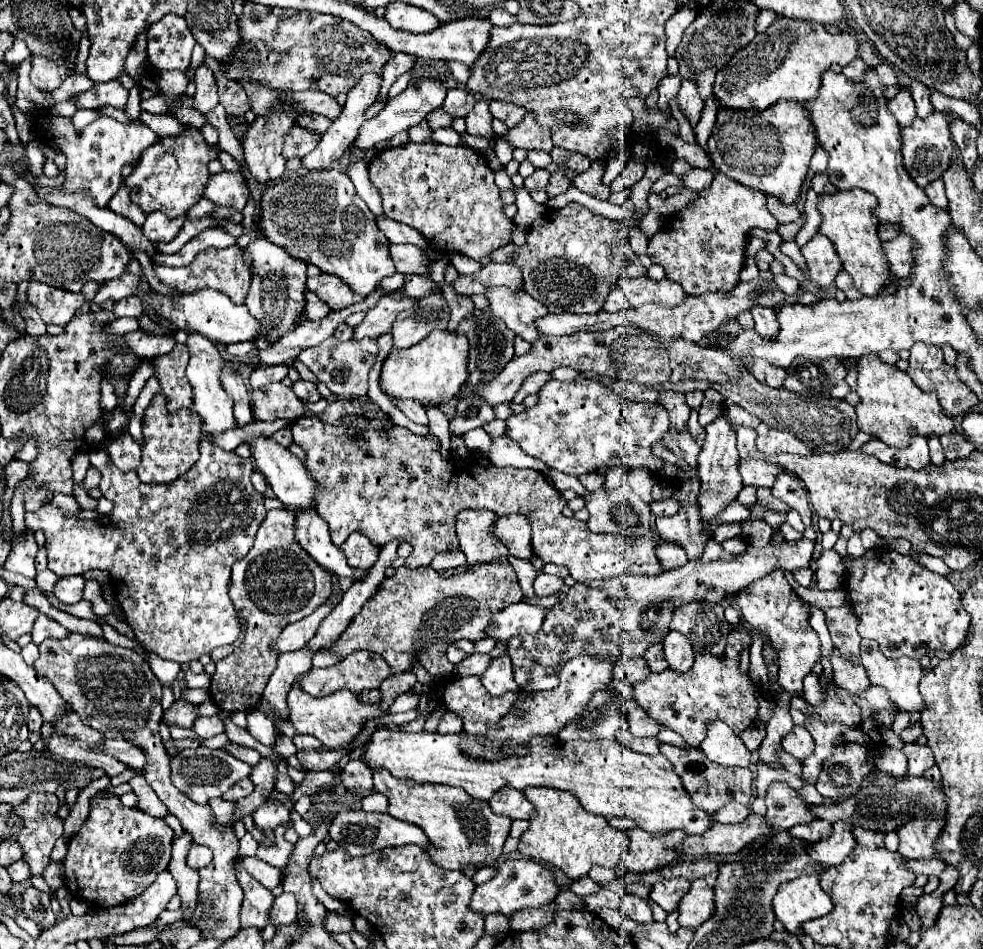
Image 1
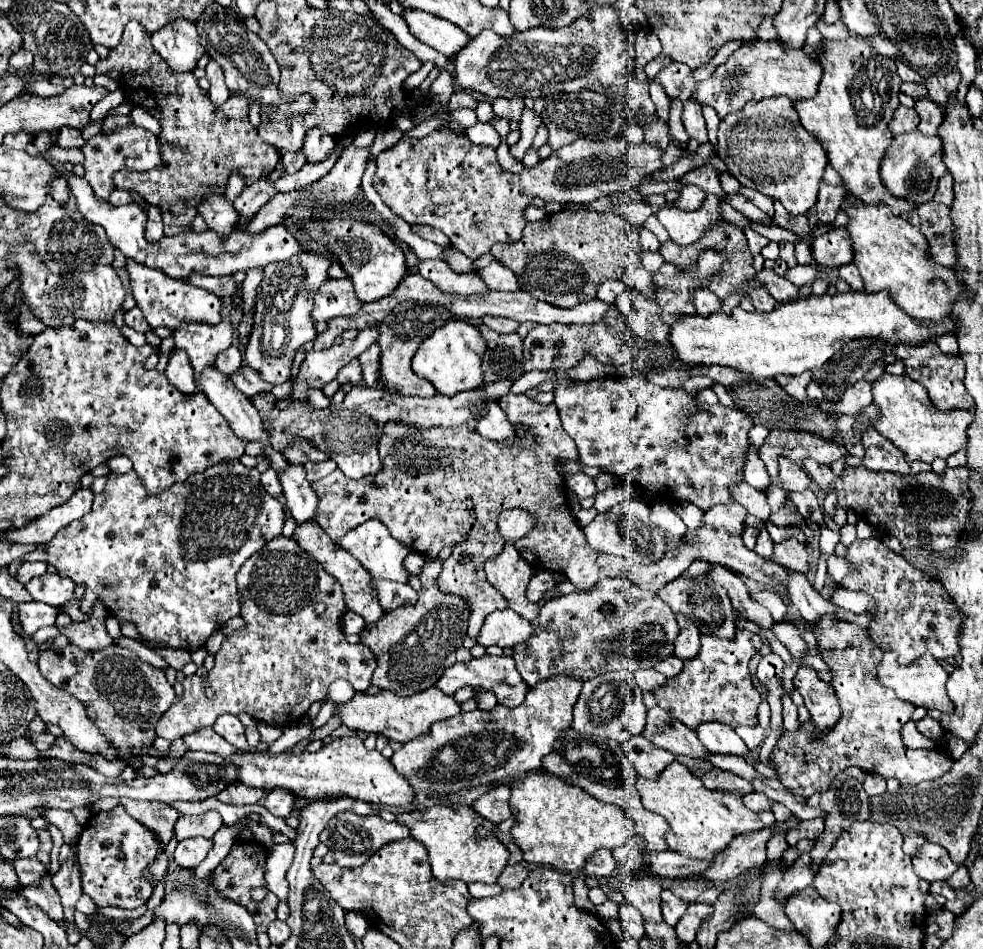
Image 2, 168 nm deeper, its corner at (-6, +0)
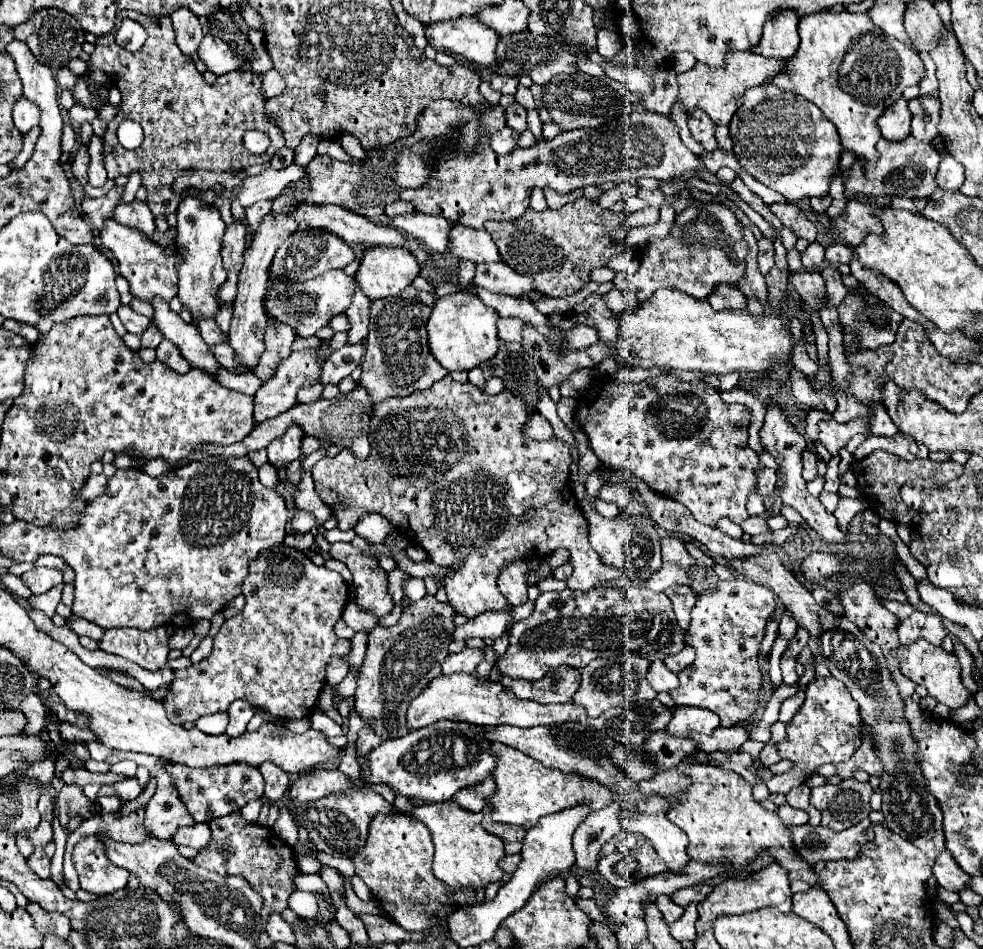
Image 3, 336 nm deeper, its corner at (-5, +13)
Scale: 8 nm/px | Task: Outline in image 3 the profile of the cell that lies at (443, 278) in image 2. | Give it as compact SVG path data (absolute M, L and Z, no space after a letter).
M501 262L501 264L477 264L477 272L475 272L471 286L485 288L485 290L499 292L499 294L509 294L509 296L521 296L523 292L533 290L531 278L517 274L505 262Z

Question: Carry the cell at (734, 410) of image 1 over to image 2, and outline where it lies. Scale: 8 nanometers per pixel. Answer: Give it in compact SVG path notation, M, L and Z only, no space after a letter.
M606 377L586 383L564 381L554 389L554 397L562 425L576 441L584 465L606 469L612 475L650 489L650 493L666 491L670 497L690 501L702 511L718 503L734 501L728 487L744 481L744 463L750 449L748 431L754 427L744 411L724 405L698 409L698 399L690 397L684 389L658 387L640 377Z

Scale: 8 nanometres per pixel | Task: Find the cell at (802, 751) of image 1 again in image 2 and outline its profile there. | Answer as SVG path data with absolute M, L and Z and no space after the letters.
M788 693L782 695L782 713L784 713L784 729L786 731L796 731L800 727L798 723L798 707L792 703L792 697Z

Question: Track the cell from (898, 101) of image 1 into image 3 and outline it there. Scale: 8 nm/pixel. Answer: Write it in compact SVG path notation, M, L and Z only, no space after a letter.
M899 98L893 106L889 106L881 118L879 118L879 128L881 128L881 136L885 140L903 140L905 136L909 136L909 128L911 128L911 112L907 108L907 100Z

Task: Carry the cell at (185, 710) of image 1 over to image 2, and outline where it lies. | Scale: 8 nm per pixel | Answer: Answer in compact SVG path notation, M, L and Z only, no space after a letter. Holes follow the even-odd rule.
M284 535L276 537L274 541L268 541L264 549L254 553L238 571L238 595L240 595L240 617L246 621L246 627L236 629L230 633L222 647L216 653L216 665L208 671L208 675L202 679L198 675L190 675L182 681L184 695L172 707L158 719L156 723L156 735L168 741L174 741L178 737L184 737L188 733L194 733L202 727L214 725L214 721L224 715L240 715L248 713L258 723L264 725L278 725L278 727L290 727L302 721L302 717L308 713L310 705L314 701L322 701L328 695L328 687L336 679L346 679L352 683L352 687L362 693L370 687L370 677L376 669L376 659L372 651L364 643L350 645L344 641L344 633L338 625L340 615L344 611L344 593L342 585L330 577L322 565L308 557L296 545L296 541ZM326 603L326 613L316 615L314 605ZM204 689L212 689L214 697L206 697Z

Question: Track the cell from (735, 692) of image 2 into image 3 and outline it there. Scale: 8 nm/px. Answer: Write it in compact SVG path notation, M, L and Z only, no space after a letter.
M739 578L733 582L721 582L713 590L707 590L699 596L693 612L691 612L691 626L685 632L685 646L695 648L695 662L681 670L679 688L671 690L671 698L677 706L701 706L713 710L721 718L721 726L733 726L739 720L745 720L757 712L761 706L761 670L757 666L757 646L765 632L768 623L776 608L775 596L769 588L755 584L751 580Z

